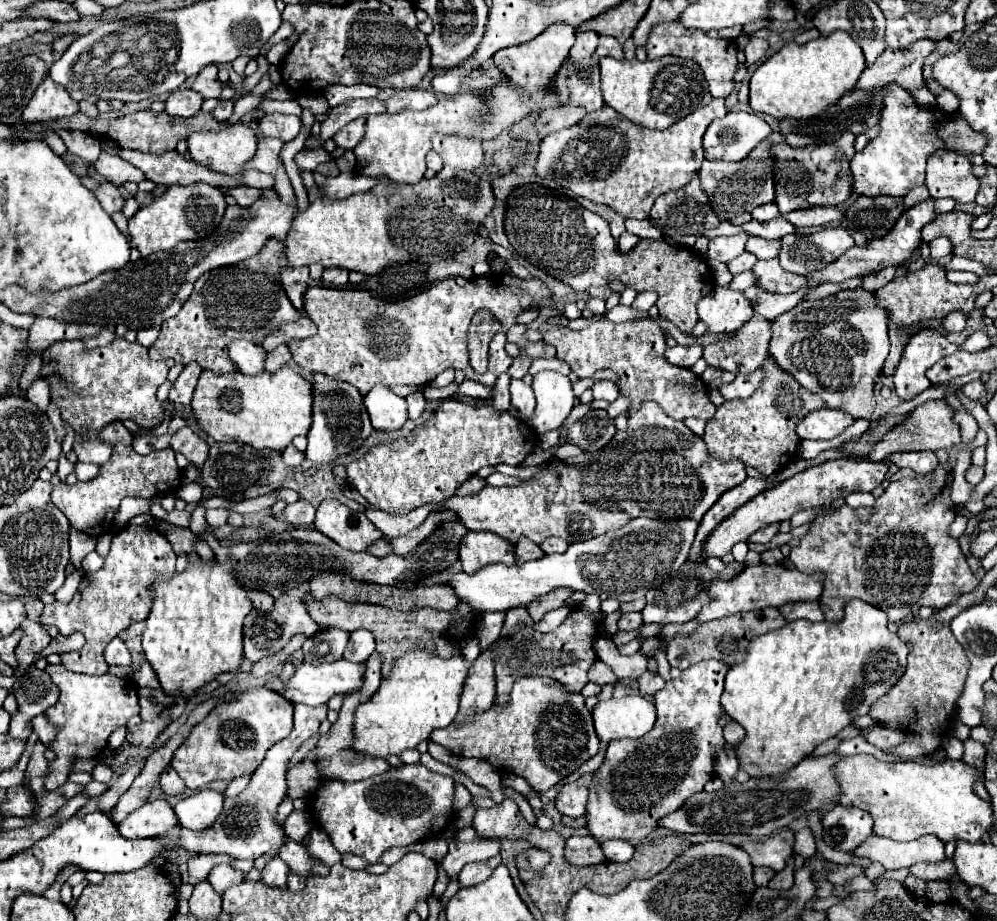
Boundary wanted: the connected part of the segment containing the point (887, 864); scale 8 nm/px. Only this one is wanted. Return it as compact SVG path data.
M869 836L853 852L859 858L879 862L887 870L913 866L917 862L937 862L945 858L945 844L935 836L919 836L911 842L897 842L889 838Z

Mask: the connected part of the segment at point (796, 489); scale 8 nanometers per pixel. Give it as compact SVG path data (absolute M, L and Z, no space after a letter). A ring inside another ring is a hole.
M841 458L841 460L829 460L821 466L807 468L803 472L795 474L793 478L783 480L775 488L761 492L759 496L755 496L747 504L739 506L731 516L727 516L707 536L701 552L705 558L709 558L709 556L721 558L721 556L729 554L737 542L745 542L753 532L757 532L759 528L763 528L767 524L789 520L799 510L807 510L807 508L815 508L815 506L827 506L837 498L847 498L851 492L871 492L873 488L881 486L887 470L889 470L889 466L885 462L871 462L867 458L863 458L863 460Z

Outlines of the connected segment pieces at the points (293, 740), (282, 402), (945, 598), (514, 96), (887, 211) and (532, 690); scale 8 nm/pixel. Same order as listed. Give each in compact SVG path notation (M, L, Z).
M295 704L293 732L285 740L271 746L265 760L255 770L251 784L241 794L237 794L235 798L225 798L223 812L219 814L219 818L209 828L189 830L189 828L181 826L177 846L185 848L185 850L193 850L193 852L203 852L203 854L231 854L233 858L251 858L251 860L267 854L269 850L281 848L283 828L277 826L275 814L277 814L277 806L281 804L281 800L285 798L285 792L287 792L287 780L285 780L287 764L289 764L291 756L297 752L297 748L307 738L317 734L319 724L325 718L327 718L327 704L321 704L321 706Z
M281 366L277 372L259 372L259 374L243 374L239 370L229 374L215 374L211 370L203 370L193 392L193 414L199 426L217 442L241 442L251 444L253 448L269 448L269 450L285 450L287 444L295 436L305 436L311 426L311 384L297 374L289 366Z
M953 408L953 420L961 428L961 442L947 450L949 458L945 464L939 464L931 476L917 474L915 478L901 478L891 482L889 488L875 500L871 514L861 518L851 506L841 506L839 510L819 516L811 526L809 532L799 540L797 546L791 548L789 560L801 572L825 572L823 594L819 598L819 606L829 622L843 618L843 606L851 598L861 598L881 610L887 612L889 622L901 622L921 606L929 606L933 610L941 610L953 602L957 592L971 592L975 590L981 580L971 572L967 560L959 548L957 538L949 534L949 526L955 520L955 504L951 500L951 484L953 484L953 470L957 464L957 454L965 452L975 434L979 430L977 420L965 408Z
M559 22L549 26L539 38L523 46L509 46L495 54L493 62L509 78L505 86L497 86L491 96L473 96L471 92L457 94L455 98L439 100L427 110L403 110L399 114L379 114L367 118L363 140L355 146L357 168L361 174L385 174L397 184L417 184L425 176L425 154L431 150L431 134L463 134L471 138L495 138L509 124L519 122L531 110L545 110L559 106L555 94L549 92L551 78L555 78L561 62L575 42L575 28Z
M857 196L857 200L847 206L845 218L871 242L889 234L905 210L901 196Z
M521 676L513 686L507 704L493 702L491 708L477 712L467 722L461 722L461 724L453 722L451 726L433 730L431 740L435 744L445 746L459 758L487 760L501 774L513 772L517 776L523 776L537 792L545 792L553 788L559 780L573 774L585 760L595 756L599 750L599 738L593 730L593 716L585 706L583 694L579 692L571 694L569 690L565 690L565 686L545 676Z

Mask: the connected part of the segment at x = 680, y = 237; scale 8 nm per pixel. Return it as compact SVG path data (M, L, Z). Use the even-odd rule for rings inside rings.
M699 172L693 176L693 180L689 184L685 184L679 190L671 190L663 196L659 196L651 208L651 220L655 220L655 226L661 230L661 234L669 240L673 240L677 246L687 246L693 248L695 240L699 236L705 234L705 230L717 228L721 224L721 220L715 216L711 204L709 204L709 196L705 194L705 190L701 188L701 180L699 180Z

